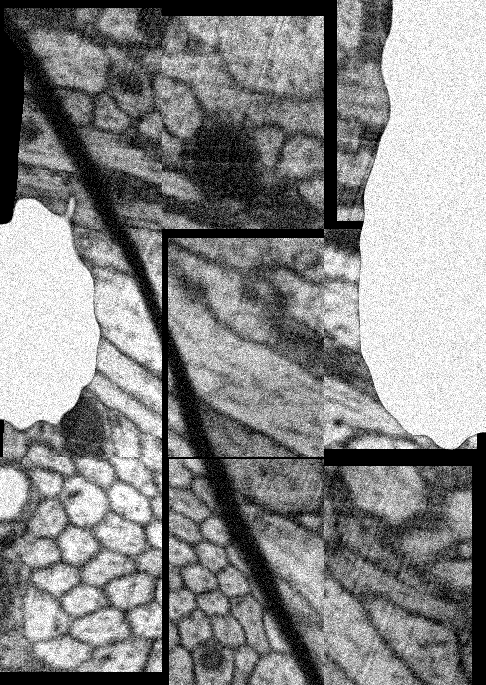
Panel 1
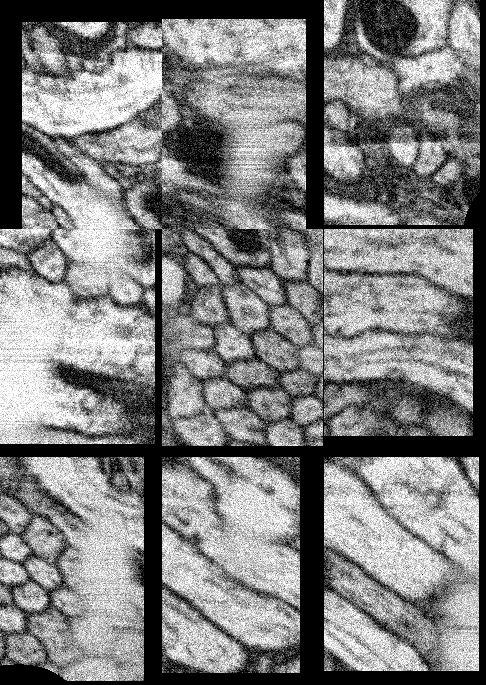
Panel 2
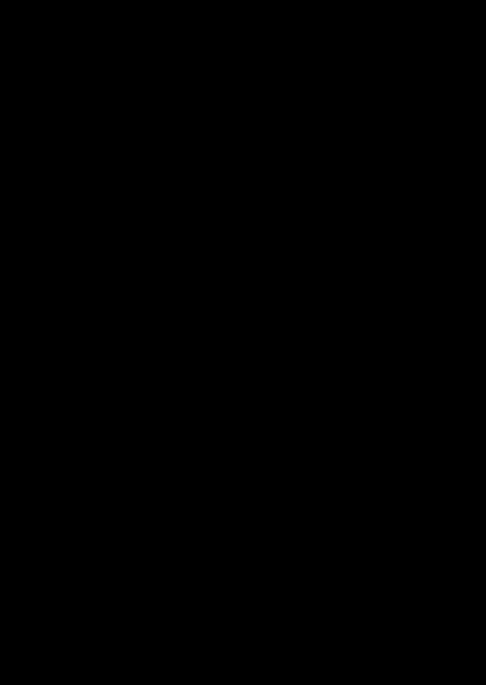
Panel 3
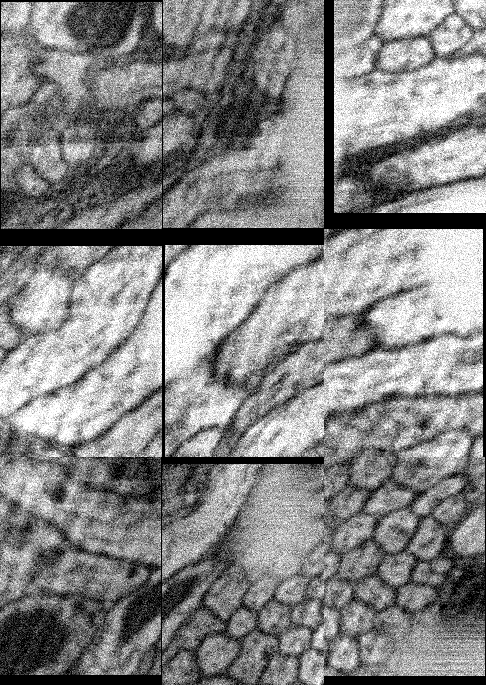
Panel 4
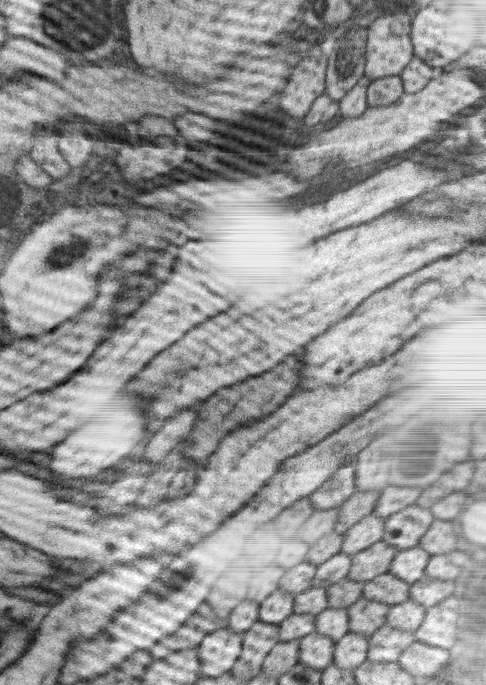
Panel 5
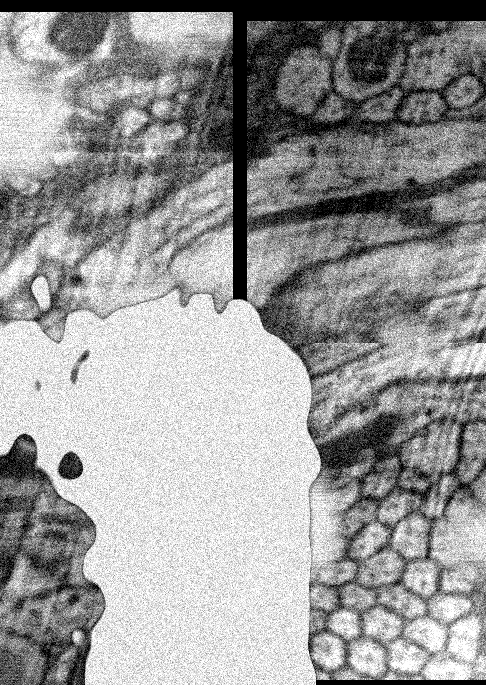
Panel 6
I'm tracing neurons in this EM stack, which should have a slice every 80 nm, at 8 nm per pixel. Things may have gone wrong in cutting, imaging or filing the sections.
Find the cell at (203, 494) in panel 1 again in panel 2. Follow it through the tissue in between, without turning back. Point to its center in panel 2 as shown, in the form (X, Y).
(15, 515)

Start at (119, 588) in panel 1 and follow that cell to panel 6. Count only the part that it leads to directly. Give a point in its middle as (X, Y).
(378, 624)

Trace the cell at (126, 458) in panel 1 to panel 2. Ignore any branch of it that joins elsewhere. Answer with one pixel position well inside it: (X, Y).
(299, 294)

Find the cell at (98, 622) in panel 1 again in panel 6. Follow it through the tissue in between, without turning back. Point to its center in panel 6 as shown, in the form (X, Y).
(403, 656)

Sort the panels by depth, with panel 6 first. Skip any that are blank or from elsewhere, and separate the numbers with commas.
6, 4, 2, 5, 1

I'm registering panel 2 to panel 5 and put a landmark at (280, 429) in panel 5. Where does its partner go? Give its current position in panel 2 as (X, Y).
(370, 645)

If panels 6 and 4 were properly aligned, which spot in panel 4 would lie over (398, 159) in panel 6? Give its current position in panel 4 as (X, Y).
(386, 110)

